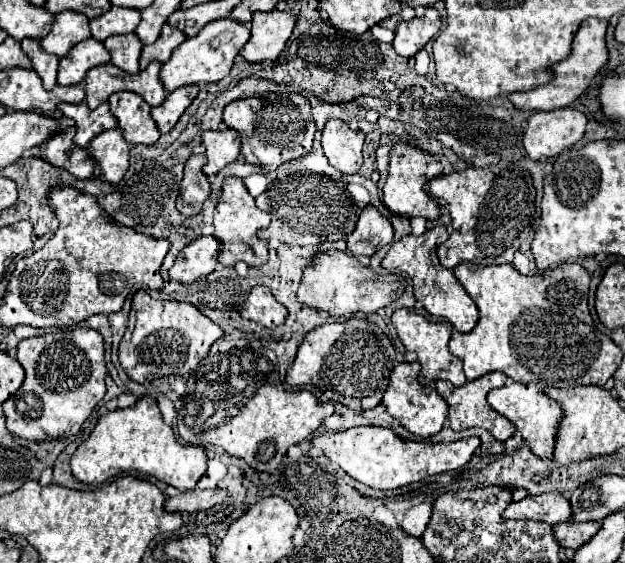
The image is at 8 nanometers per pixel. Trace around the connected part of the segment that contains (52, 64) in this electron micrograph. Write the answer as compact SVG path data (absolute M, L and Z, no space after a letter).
M21 40L23 52L31 58L33 70L43 80L43 86L51 90L57 84L57 68L59 68L59 56L53 56L45 52L39 44L39 40Z

